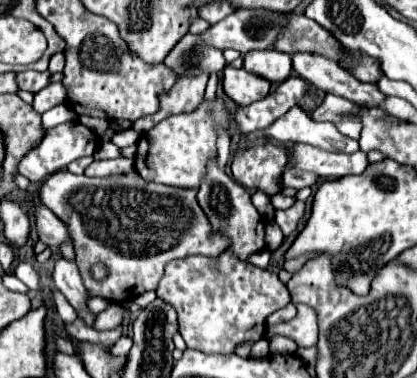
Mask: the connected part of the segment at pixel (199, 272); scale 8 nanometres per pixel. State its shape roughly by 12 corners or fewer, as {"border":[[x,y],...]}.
{"border":[[171,261],[157,297],[187,347],[233,353],[291,303],[277,273]]}

